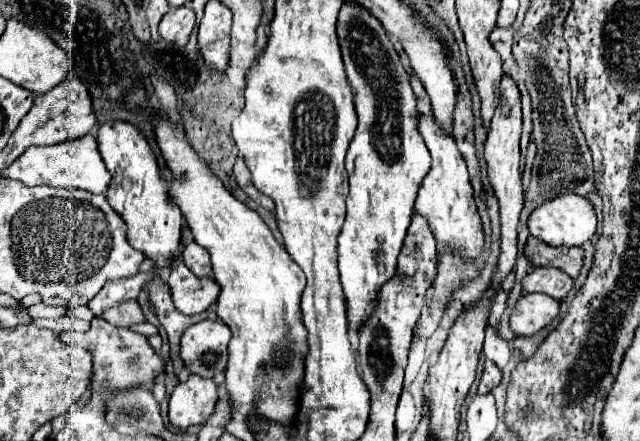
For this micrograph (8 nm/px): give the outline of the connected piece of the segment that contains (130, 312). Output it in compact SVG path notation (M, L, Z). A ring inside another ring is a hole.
M125 301L113 309L107 309L103 315L101 315L105 321L117 325L117 327L133 327L137 323L145 323L145 315L141 311L141 305L139 301Z

